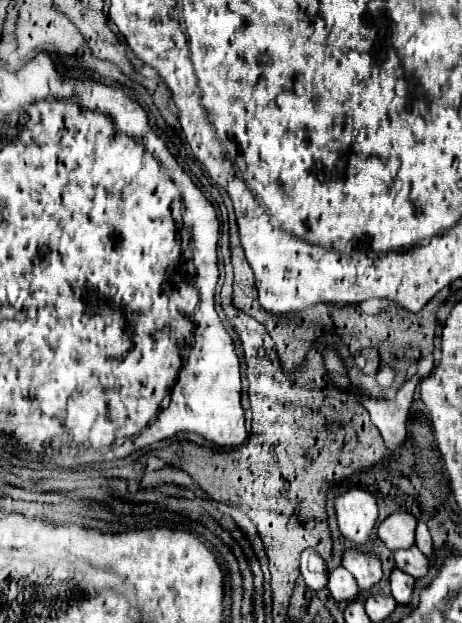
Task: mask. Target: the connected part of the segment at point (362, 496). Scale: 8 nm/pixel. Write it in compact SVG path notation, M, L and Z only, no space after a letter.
M351 488L333 502L339 530L355 544L367 544L377 520L375 496L363 488Z

